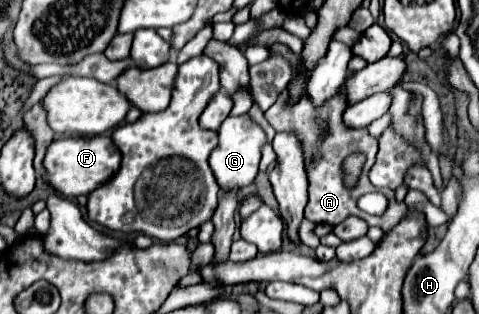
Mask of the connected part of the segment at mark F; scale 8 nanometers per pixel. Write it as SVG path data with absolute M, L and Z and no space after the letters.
M108 134L102 136L80 136L80 138L58 138L54 140L44 154L44 168L48 184L60 196L80 196L90 194L94 188L108 182L114 172L120 168L120 152L116 150L112 138Z

